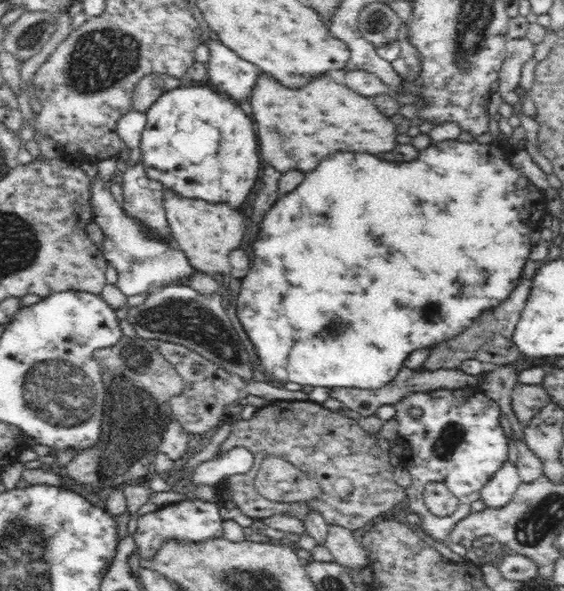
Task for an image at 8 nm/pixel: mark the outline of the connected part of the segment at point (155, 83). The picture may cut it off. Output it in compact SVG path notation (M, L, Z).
M151 73L143 75L132 88L130 107L143 112L156 101L156 98L167 89L185 84L185 79L172 77L166 73Z

